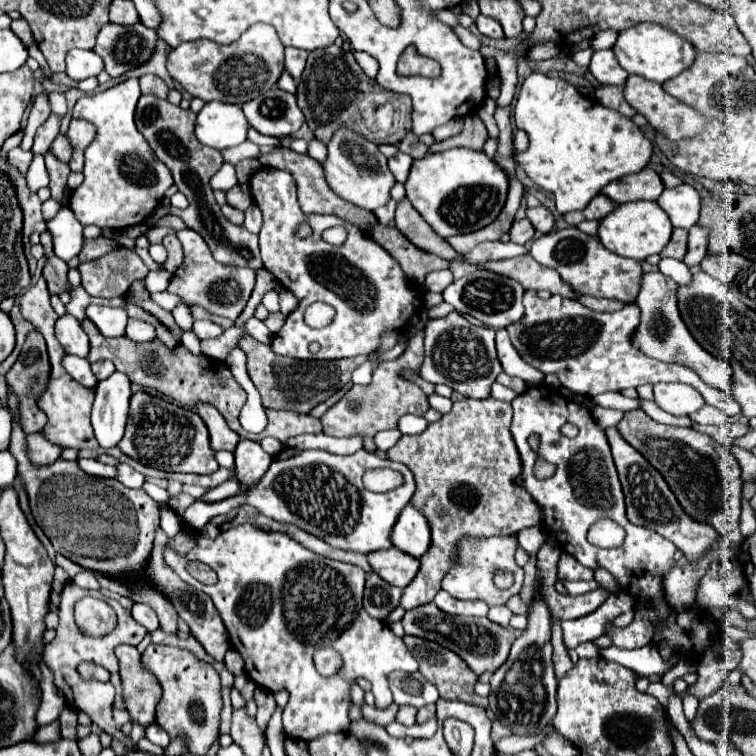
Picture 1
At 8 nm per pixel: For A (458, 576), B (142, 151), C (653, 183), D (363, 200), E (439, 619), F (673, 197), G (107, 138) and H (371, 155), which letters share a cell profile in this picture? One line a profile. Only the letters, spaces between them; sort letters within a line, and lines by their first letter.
A
B G
C
D H
E
F

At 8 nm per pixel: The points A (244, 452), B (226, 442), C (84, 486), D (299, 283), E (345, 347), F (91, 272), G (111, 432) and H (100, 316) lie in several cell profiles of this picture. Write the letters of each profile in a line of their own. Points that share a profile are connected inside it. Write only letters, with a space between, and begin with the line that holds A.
A
B
C
D E
F
G
H

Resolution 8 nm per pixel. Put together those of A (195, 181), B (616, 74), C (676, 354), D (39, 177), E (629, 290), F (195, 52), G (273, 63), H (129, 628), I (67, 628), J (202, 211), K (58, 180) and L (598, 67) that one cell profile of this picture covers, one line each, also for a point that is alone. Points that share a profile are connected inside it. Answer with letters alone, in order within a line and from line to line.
A J
B L
C
D
E
F G
H I
K

